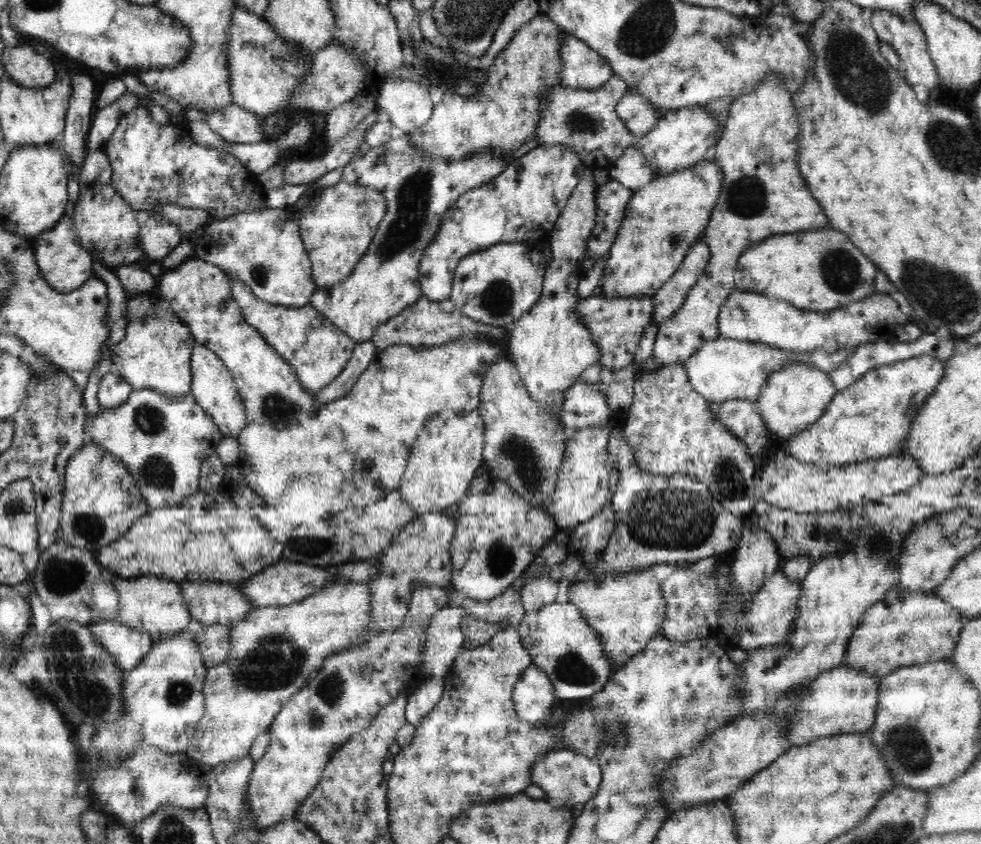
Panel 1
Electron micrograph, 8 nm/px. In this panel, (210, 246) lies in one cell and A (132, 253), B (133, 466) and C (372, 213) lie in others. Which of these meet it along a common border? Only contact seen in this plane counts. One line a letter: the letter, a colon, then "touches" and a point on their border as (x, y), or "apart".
A: apart
B: apart
C: touches (304, 246)

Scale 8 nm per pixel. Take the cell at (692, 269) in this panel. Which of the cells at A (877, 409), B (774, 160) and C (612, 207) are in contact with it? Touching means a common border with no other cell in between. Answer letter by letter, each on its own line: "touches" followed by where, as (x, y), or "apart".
A: apart
B: touches (692, 286)
C: apart

